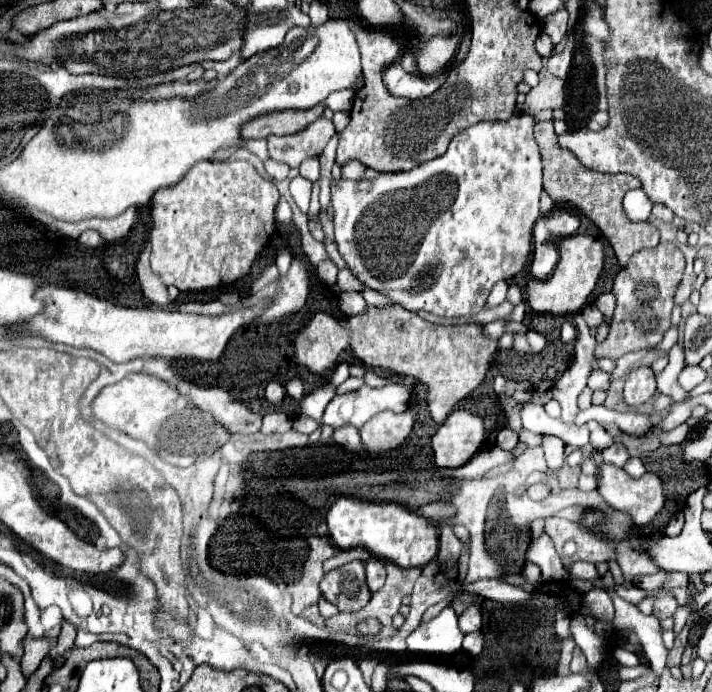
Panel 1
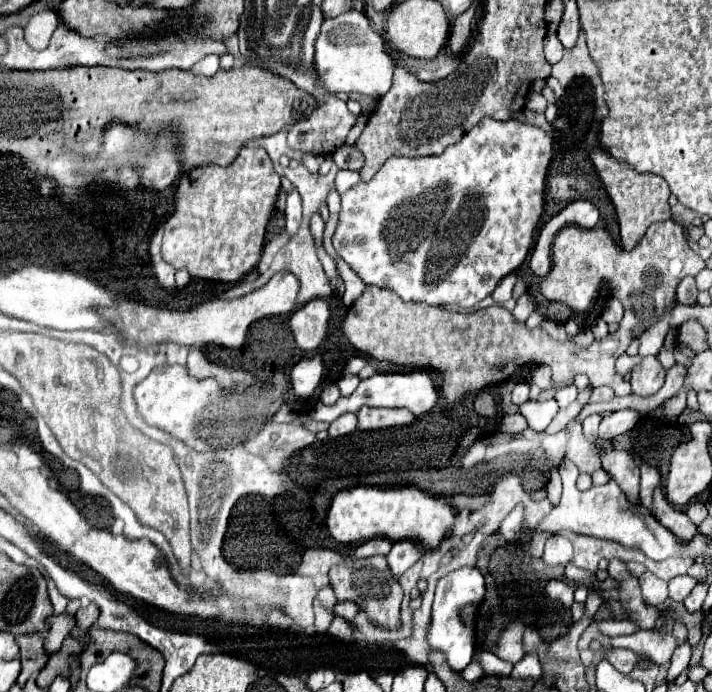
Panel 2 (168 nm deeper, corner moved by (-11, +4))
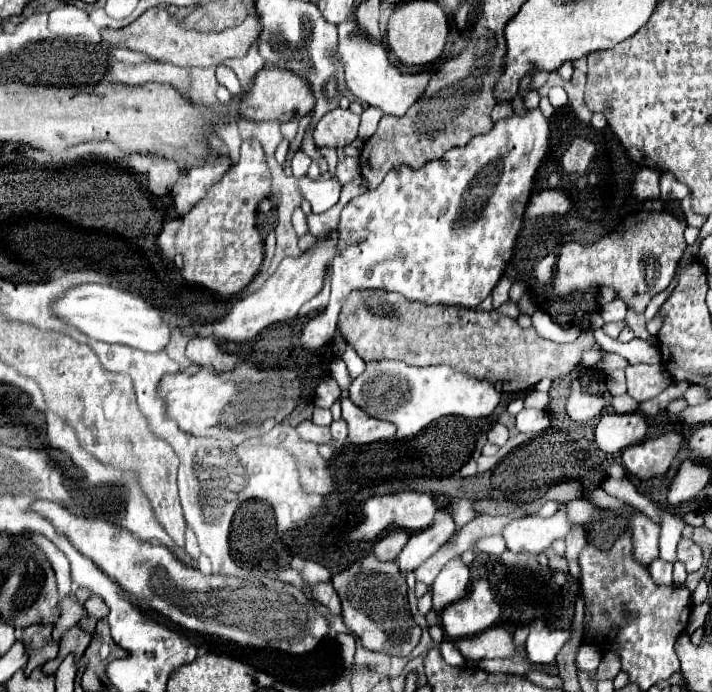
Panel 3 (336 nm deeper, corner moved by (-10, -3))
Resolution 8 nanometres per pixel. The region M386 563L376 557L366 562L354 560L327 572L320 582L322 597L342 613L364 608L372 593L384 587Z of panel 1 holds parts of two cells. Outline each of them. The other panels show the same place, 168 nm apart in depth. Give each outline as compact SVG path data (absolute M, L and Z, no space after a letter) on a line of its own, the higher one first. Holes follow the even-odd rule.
M371 558L366 561L366 582L369 585L369 591L377 592L384 587L386 581L386 560L380 558Z
M354 560L327 572L320 591L342 613L356 612L364 608L372 597L366 582L366 563Z

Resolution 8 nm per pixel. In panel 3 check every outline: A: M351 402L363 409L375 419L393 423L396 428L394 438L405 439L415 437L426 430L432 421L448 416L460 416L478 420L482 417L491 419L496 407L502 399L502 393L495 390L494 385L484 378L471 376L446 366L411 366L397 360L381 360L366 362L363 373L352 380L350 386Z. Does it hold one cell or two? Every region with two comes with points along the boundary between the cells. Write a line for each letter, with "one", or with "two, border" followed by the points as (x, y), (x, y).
A: one

